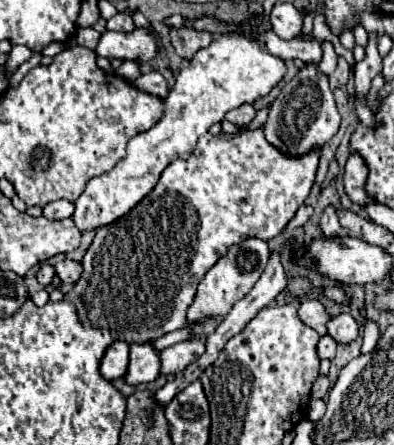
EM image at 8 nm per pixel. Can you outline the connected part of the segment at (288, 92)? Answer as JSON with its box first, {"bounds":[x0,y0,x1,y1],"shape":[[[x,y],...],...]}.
{"bounds":[264,64,340,156],"shape":[[[306,64],[290,82],[286,82],[280,96],[272,102],[264,132],[272,146],[278,146],[286,154],[302,156],[312,148],[324,146],[338,132],[338,126],[340,114],[328,86],[328,76],[322,74],[316,64]]]}

